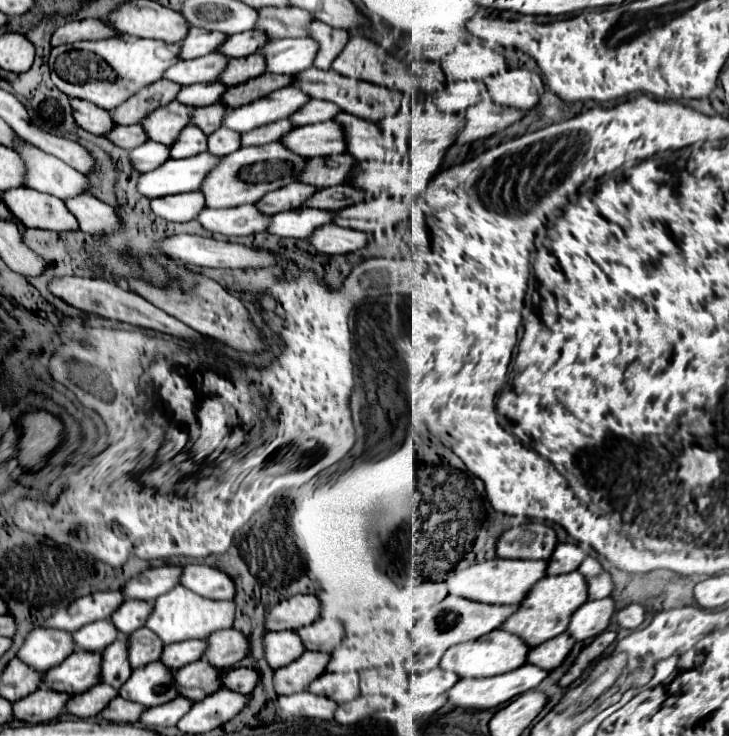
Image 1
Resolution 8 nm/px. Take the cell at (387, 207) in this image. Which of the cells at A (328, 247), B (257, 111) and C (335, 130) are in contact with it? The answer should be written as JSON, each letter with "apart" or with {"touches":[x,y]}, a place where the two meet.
{"A":{"touches":[352,228]},"B":"apart","C":"apart"}

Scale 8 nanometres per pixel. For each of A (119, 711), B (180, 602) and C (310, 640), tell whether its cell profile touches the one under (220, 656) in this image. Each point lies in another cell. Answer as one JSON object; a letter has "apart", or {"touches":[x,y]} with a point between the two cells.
{"A":"apart","B":{"touches":[218,630]},"C":"apart"}

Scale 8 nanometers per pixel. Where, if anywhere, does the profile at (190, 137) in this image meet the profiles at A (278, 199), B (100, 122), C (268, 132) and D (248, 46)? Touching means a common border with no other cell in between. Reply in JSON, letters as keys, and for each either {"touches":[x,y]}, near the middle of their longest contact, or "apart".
{"A":"apart","B":"apart","C":"apart","D":"apart"}

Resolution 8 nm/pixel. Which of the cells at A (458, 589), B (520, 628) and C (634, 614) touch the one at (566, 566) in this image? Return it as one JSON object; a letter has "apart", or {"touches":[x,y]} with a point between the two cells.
{"A":{"touches":[545,567]},"B":{"touches":[561,574]},"C":"apart"}

